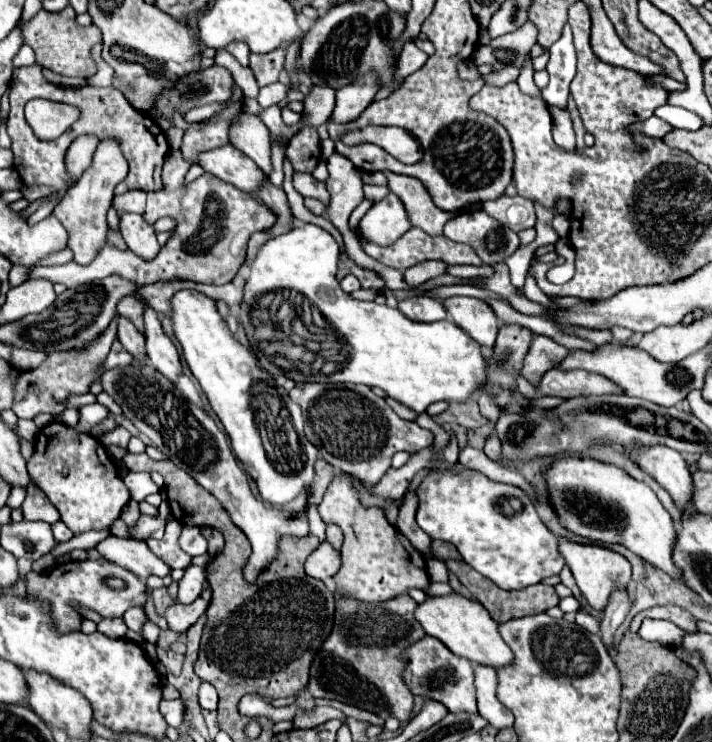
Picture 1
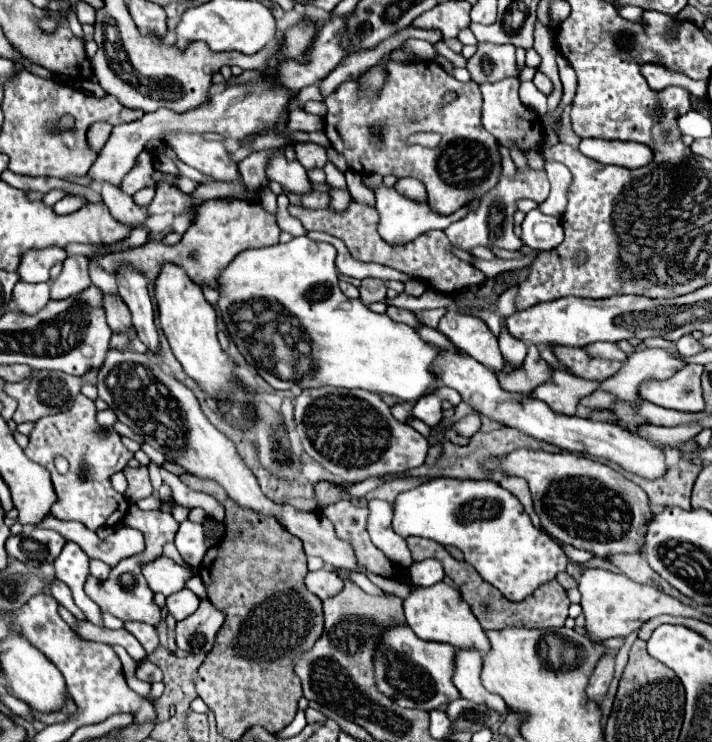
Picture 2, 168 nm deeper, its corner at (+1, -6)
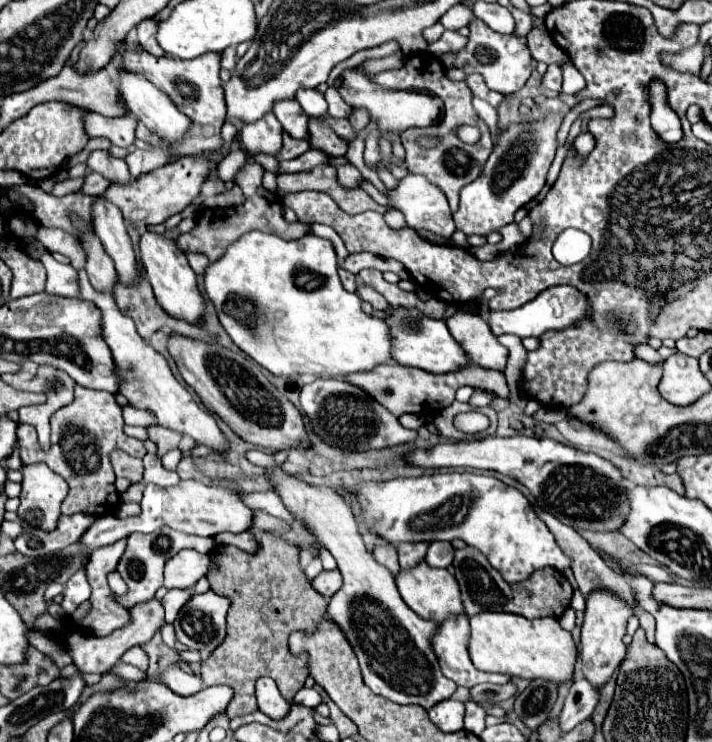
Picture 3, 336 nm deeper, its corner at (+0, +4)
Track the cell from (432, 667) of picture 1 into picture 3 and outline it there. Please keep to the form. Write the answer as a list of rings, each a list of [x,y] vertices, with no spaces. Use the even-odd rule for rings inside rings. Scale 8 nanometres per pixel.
[[[271,468],[267,472],[275,484],[275,492],[283,498],[287,510],[309,526],[309,532],[335,556],[337,568],[343,574],[343,586],[333,594],[327,614],[341,626],[349,638],[363,672],[365,684],[397,704],[419,704],[429,710],[433,704],[451,698],[455,684],[441,674],[437,656],[429,646],[429,638],[437,632],[437,624],[419,618],[399,596],[393,574],[373,560],[367,552],[351,504],[343,500],[333,488],[315,488],[295,476]]]

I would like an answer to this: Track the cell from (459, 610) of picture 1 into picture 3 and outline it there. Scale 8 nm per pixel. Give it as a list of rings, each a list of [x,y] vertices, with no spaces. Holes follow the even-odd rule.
[[[425,560],[411,568],[411,570],[401,570],[395,578],[397,588],[401,592],[401,598],[405,600],[405,604],[421,618],[431,620],[435,624],[449,620],[455,614],[465,614],[463,602],[461,602],[461,592],[459,592],[459,584],[457,580],[449,574],[449,570],[441,570],[441,568],[429,568],[425,564]]]

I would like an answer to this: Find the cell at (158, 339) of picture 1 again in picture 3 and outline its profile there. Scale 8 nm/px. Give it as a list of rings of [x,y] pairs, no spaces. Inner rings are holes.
[[[103,200],[97,202],[93,208],[93,230],[99,236],[107,254],[113,258],[119,280],[125,286],[137,282],[141,268],[135,258],[131,238],[127,234],[127,226],[125,226],[123,216],[117,210],[117,206],[103,202]]]

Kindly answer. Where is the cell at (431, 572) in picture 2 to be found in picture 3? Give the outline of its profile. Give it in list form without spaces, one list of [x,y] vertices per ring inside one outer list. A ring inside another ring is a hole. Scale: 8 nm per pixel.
[[[433,542],[429,546],[425,562],[433,568],[447,568],[453,562],[453,546],[449,542]]]

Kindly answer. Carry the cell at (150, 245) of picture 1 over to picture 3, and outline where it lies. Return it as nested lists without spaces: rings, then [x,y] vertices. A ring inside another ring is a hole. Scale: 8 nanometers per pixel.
[[[107,150],[91,152],[89,160],[87,160],[87,166],[89,166],[91,172],[97,172],[103,178],[107,178],[111,184],[125,184],[125,182],[133,180],[125,160],[119,160],[115,156],[111,156]]]

